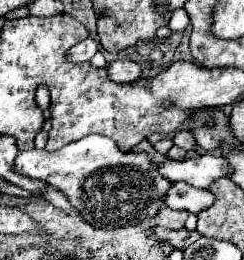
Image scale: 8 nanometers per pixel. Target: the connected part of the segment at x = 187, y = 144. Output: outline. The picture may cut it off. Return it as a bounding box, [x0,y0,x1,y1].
[173,130,195,152]

